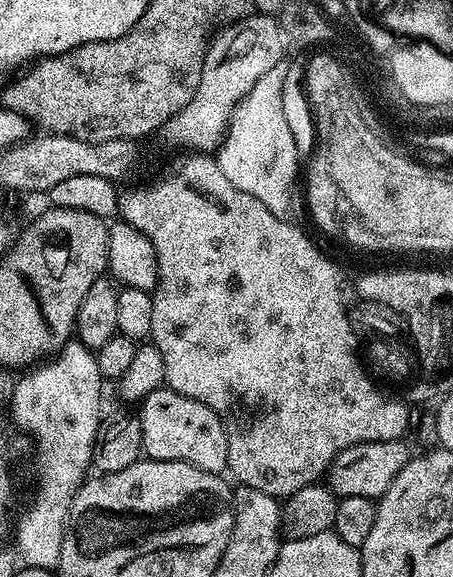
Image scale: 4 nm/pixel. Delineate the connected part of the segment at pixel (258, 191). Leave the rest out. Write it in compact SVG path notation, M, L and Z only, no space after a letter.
M285 59L276 62L260 82L248 90L248 94L230 115L230 127L222 137L216 159L220 170L224 170L228 182L244 194L252 194L256 202L264 202L272 214L287 215L290 208L290 187L298 172L298 144L286 117L286 79L290 76L289 63Z

